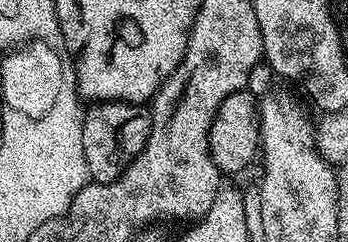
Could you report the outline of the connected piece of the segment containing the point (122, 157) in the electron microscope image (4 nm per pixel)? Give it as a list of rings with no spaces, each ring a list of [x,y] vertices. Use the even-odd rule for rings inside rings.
[[[123,100],[91,103],[82,117],[84,158],[88,162],[90,180],[95,184],[107,184],[118,179],[119,174],[144,150],[149,133],[150,113],[143,105]]]

